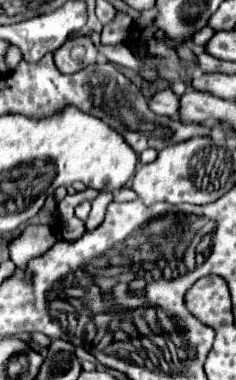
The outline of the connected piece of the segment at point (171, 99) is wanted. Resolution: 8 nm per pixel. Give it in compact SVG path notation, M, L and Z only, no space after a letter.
M171 89L157 91L149 101L149 109L153 109L157 115L177 117L177 107L179 107L179 97Z

